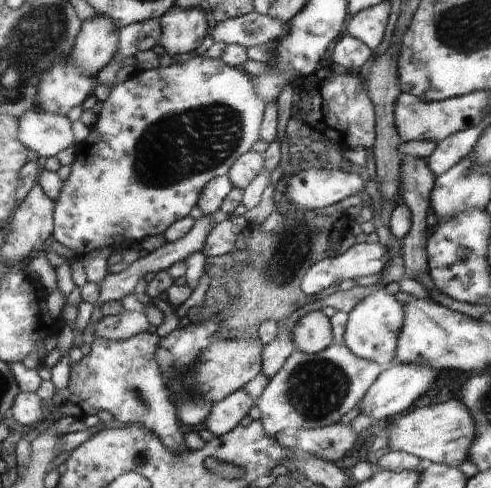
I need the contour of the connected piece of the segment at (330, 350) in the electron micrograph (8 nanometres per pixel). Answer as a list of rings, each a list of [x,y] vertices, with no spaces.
[[[332,343],[319,353],[305,353],[294,348],[255,400],[260,412],[258,420],[265,433],[276,440],[280,433],[295,432],[300,427],[327,427],[340,423],[344,414],[352,408],[356,410],[383,369],[377,362],[352,354],[346,345]]]

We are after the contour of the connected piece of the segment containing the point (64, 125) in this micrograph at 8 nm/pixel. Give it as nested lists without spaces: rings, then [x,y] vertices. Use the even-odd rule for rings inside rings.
[[[32,110],[18,118],[18,137],[25,147],[38,156],[56,156],[75,145],[70,119],[66,116]]]

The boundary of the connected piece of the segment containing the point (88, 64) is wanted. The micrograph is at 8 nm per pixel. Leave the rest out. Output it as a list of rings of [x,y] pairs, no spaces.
[[[94,15],[83,22],[83,28],[79,30],[78,40],[75,41],[71,50],[71,58],[75,65],[78,65],[84,72],[96,76],[99,70],[108,66],[114,58],[119,47],[119,31],[113,20],[106,15]]]

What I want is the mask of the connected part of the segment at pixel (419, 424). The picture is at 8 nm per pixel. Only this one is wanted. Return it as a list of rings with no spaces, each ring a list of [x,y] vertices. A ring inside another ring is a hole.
[[[458,399],[427,405],[422,408],[415,408],[409,414],[404,414],[394,420],[389,426],[387,446],[391,451],[410,453],[419,459],[428,458],[433,463],[452,465],[456,468],[467,460],[469,446],[475,437],[475,423],[472,420],[470,411]]]

